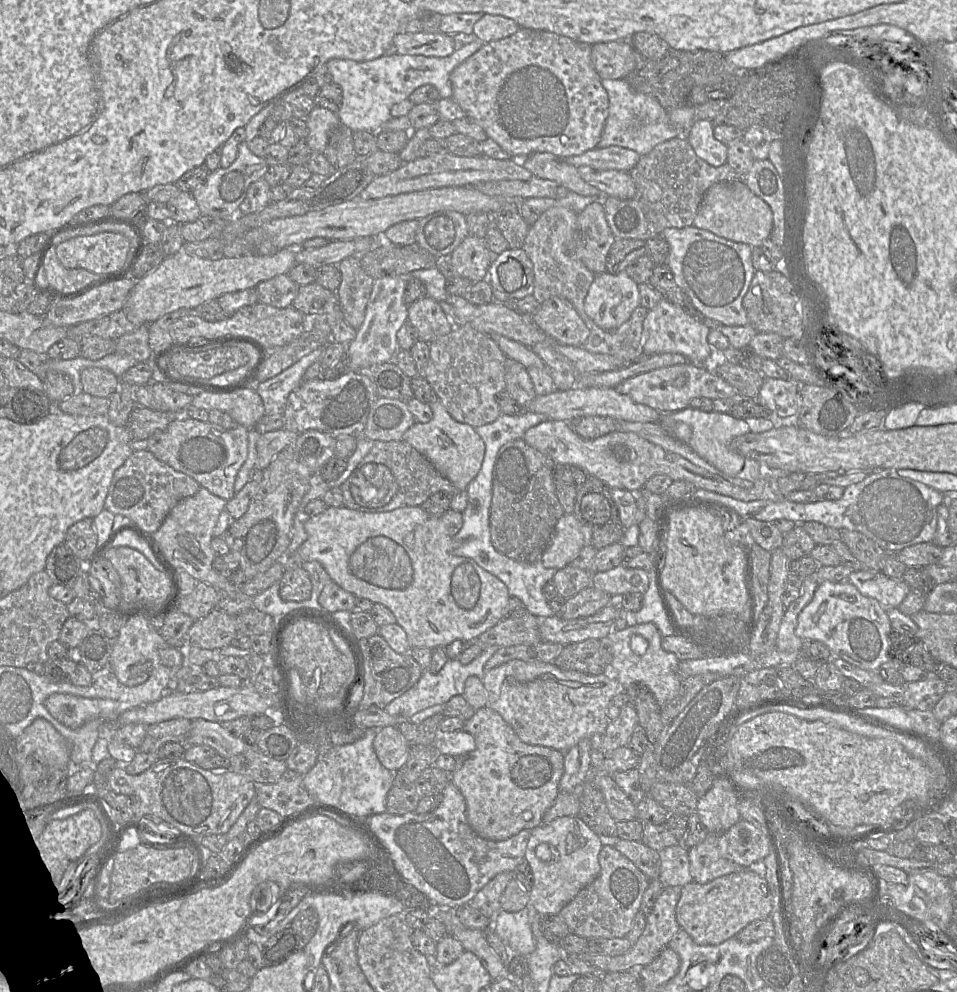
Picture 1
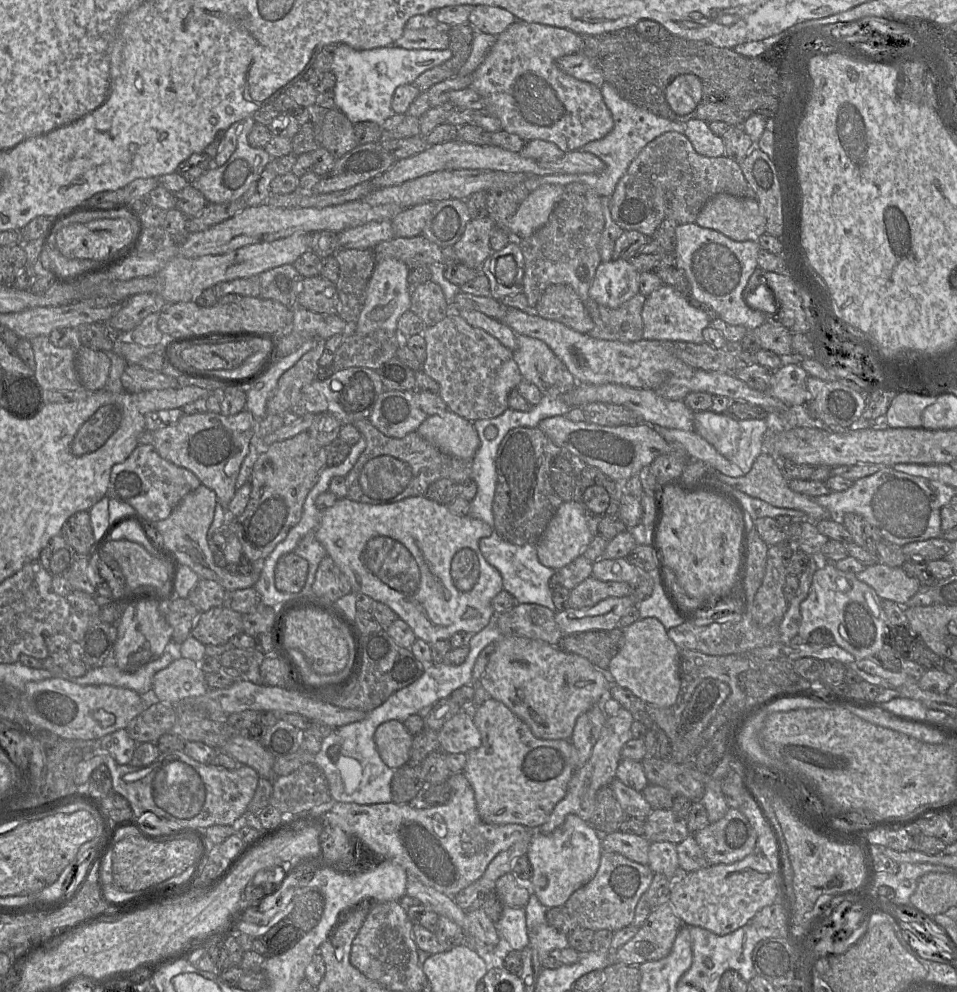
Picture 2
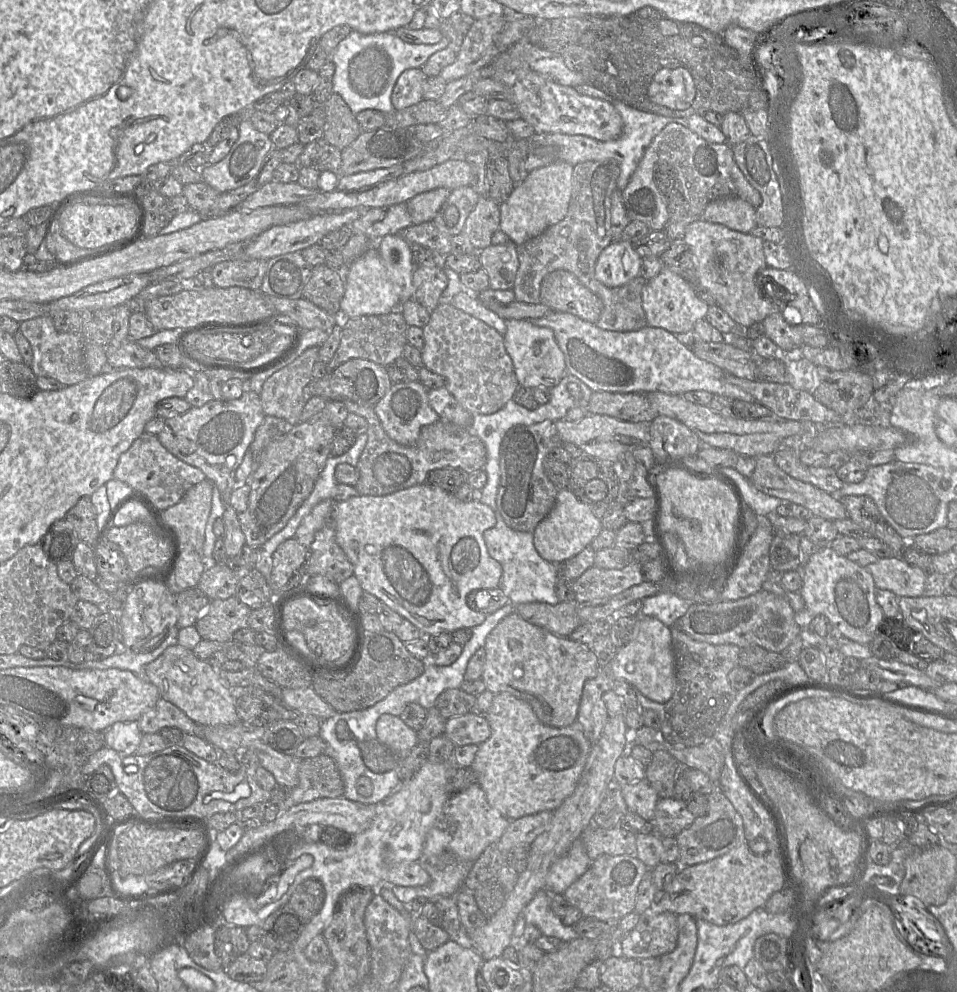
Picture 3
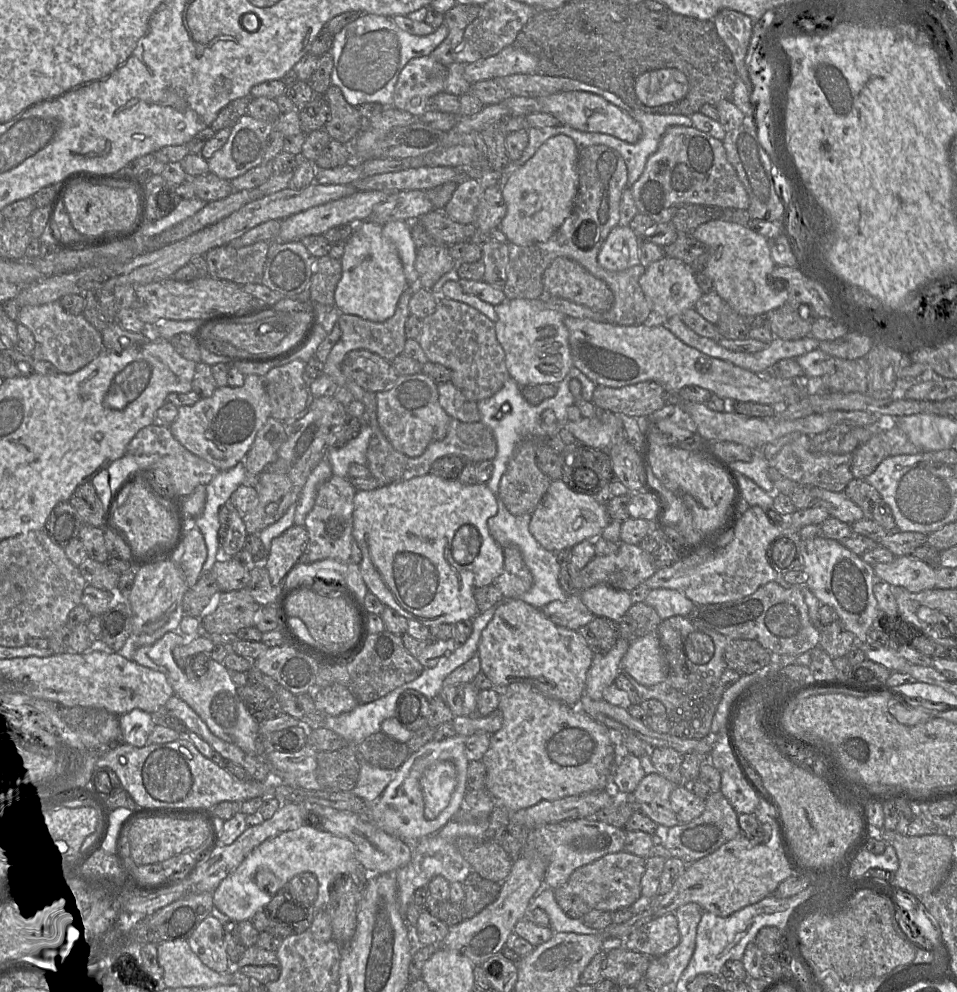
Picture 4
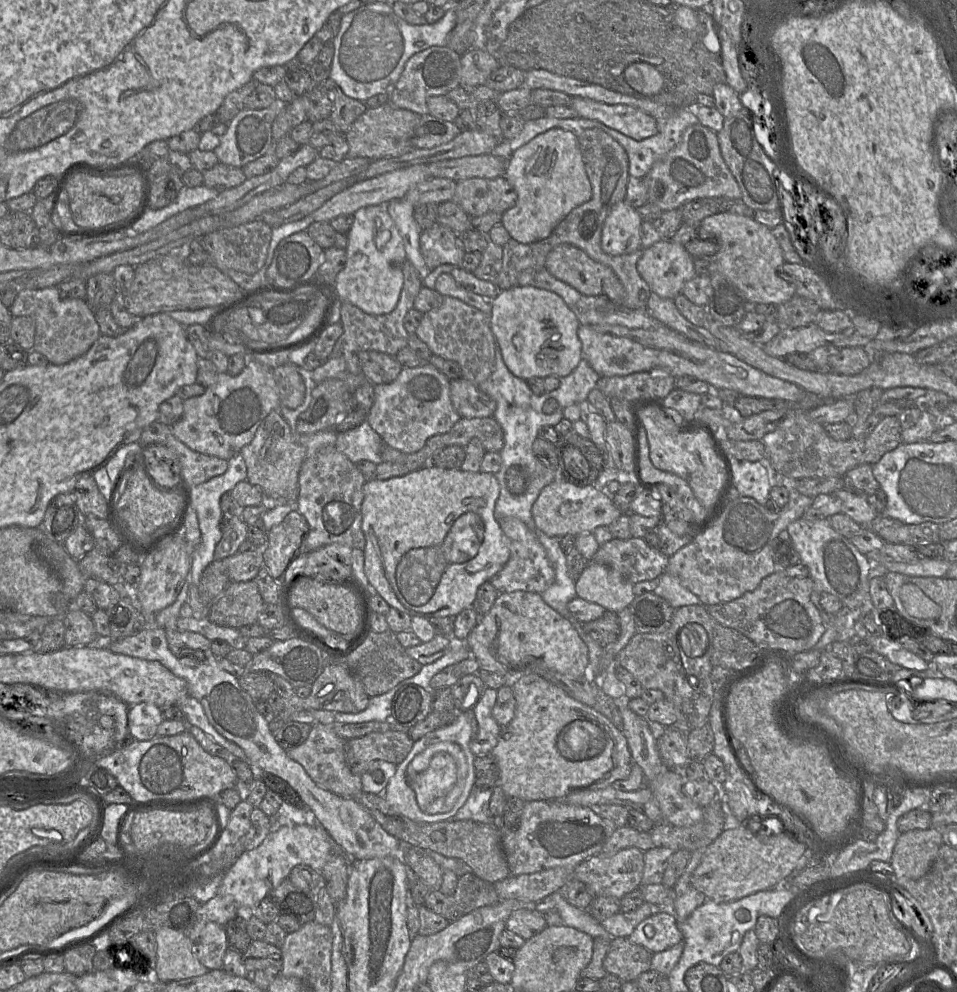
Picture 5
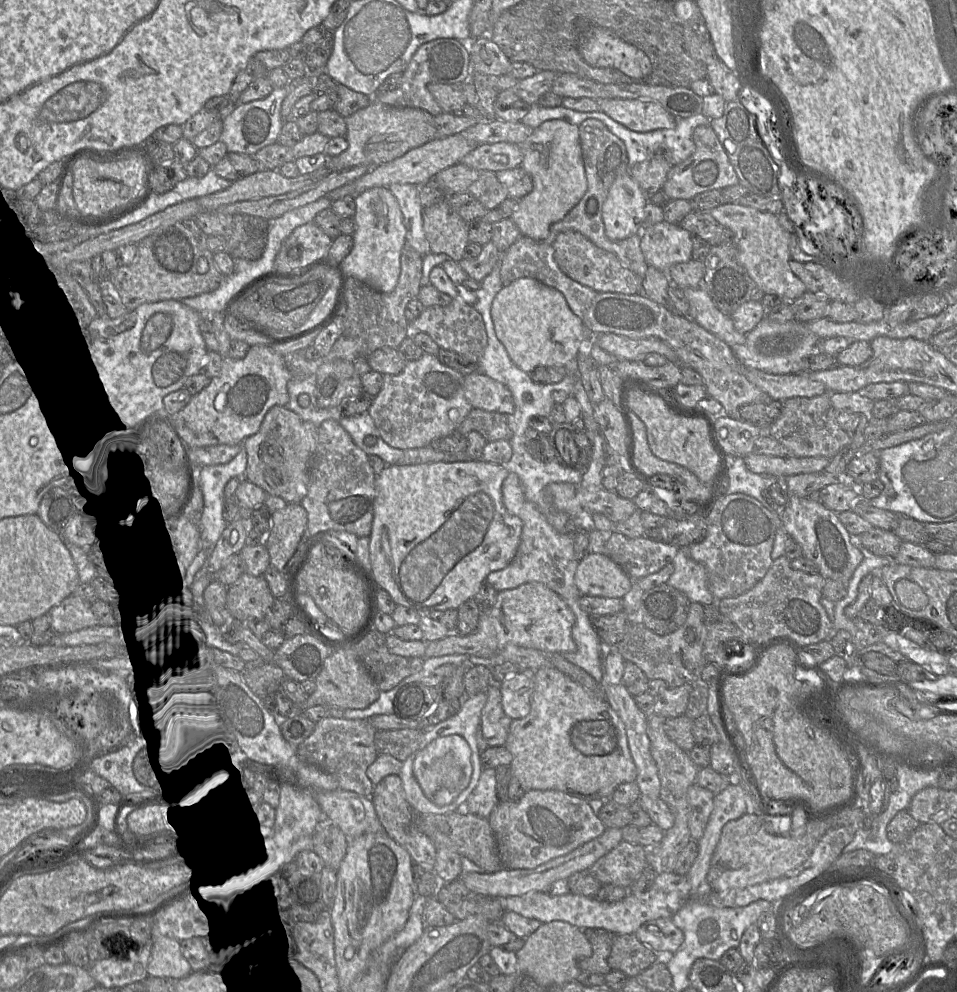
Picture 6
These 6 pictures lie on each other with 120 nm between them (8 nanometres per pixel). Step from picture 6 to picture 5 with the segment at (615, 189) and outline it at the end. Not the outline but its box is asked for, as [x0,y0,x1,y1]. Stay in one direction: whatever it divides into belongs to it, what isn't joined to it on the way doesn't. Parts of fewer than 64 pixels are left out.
[601,200,642,255]

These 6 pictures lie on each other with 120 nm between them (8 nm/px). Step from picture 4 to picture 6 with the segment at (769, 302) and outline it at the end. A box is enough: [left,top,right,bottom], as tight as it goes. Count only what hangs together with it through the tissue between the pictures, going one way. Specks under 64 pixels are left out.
[710,203,807,301]

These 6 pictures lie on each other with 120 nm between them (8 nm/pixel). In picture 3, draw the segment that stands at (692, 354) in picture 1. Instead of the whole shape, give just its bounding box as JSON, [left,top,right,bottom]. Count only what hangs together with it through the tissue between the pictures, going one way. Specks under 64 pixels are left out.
[642,267,709,338]

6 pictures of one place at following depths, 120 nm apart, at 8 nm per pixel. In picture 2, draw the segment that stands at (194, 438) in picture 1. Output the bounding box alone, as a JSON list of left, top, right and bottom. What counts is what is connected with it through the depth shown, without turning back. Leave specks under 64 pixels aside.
[153,408,256,513]

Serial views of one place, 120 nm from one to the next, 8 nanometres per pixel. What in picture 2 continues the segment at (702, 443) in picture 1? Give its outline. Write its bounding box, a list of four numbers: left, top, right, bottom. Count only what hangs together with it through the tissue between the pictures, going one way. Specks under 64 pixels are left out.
[694,410,742,459]

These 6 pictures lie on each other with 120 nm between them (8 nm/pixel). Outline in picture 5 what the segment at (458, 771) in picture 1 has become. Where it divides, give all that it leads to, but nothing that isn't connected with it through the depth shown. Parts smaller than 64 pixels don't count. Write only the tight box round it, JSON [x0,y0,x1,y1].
[490,674,633,802]

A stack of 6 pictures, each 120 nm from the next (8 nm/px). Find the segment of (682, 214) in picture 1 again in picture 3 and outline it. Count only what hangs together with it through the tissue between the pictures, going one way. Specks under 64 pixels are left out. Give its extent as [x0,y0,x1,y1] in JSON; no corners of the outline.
[622,123,761,231]

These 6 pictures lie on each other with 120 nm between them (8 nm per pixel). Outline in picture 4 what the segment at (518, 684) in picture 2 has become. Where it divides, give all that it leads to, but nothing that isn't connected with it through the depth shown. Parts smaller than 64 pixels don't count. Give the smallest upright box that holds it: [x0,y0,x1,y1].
[477,598,594,707]

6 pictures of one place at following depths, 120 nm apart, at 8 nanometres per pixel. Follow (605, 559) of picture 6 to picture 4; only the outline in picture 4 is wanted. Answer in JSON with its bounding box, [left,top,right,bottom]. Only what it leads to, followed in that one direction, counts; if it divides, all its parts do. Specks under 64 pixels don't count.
[579,585,632,621]

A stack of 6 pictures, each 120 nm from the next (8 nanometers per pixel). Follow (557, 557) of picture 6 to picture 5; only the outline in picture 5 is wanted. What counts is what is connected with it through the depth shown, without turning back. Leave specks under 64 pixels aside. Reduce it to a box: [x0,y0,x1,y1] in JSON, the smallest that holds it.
[489,517,555,593]

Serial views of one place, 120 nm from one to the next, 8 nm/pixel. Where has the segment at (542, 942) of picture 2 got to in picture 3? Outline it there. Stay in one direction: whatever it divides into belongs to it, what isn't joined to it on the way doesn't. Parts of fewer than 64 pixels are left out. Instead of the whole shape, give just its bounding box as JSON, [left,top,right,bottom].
[522,889,579,942]

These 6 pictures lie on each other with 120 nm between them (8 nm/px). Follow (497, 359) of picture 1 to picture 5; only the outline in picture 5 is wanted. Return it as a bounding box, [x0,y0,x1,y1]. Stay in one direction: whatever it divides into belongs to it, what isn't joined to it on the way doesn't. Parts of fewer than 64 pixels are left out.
[414,296,496,386]

